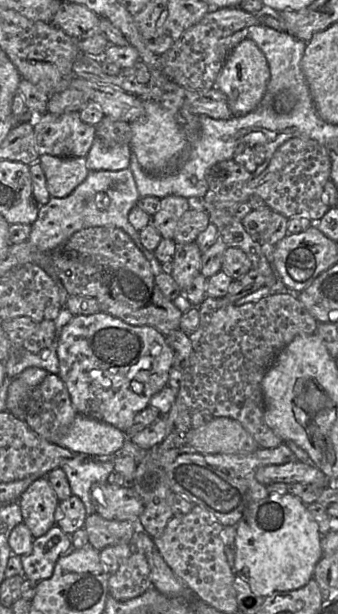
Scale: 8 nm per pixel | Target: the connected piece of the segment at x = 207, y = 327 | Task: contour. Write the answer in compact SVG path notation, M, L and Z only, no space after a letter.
M272 293L241 306L230 304L224 297L205 297L197 309L199 325L189 335L192 348L189 363L181 371L181 383L176 391L177 400L181 400L189 411L205 410L213 417L229 417L238 421L260 448L274 448L283 444L283 440L264 421L265 406L261 383L278 353L296 336L314 334L319 322L290 293Z

